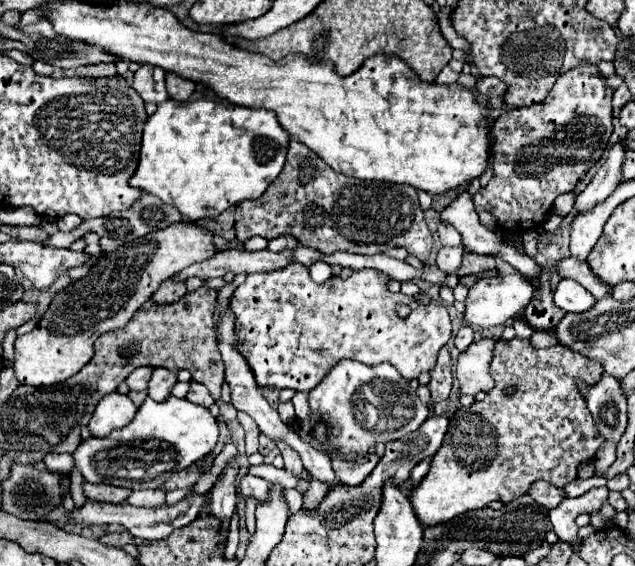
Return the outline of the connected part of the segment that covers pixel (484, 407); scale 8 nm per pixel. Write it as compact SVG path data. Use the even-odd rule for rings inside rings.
M513 338L509 342L497 340L491 360L491 376L495 380L495 388L487 392L485 400L473 402L469 408L457 408L443 446L431 460L431 468L421 484L411 492L411 504L421 520L421 526L443 524L453 520L459 514L485 508L493 500L511 502L525 494L529 486L537 480L547 480L549 484L563 488L567 482L577 478L577 466L583 460L595 456L603 438L599 436L591 412L587 412L585 396L577 386L577 378L583 382L599 382L603 376L603 366L595 360L583 358L579 352L569 348L551 346L551 348L533 348L529 340ZM509 388L515 388L511 394Z

